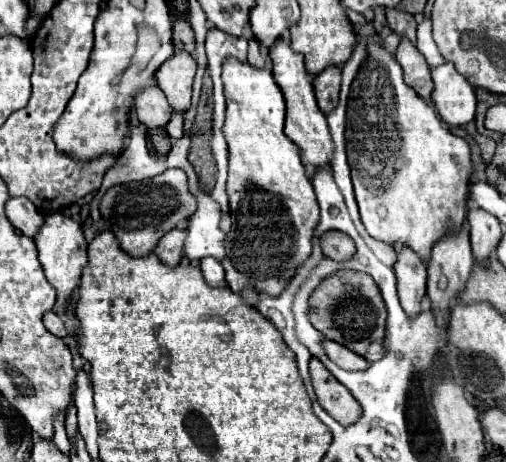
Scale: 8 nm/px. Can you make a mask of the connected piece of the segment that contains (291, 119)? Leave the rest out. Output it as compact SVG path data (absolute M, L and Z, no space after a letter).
M278 40L276 46L270 50L270 58L274 62L272 74L274 74L276 84L280 86L284 100L286 100L284 134L302 150L302 160L306 166L310 164L314 168L328 168L332 162L332 154L334 154L334 142L332 142L330 132L328 132L326 116L322 114L322 110L316 104L312 78L308 76L308 72L304 68L302 56L294 54L294 50L286 44L286 40Z

